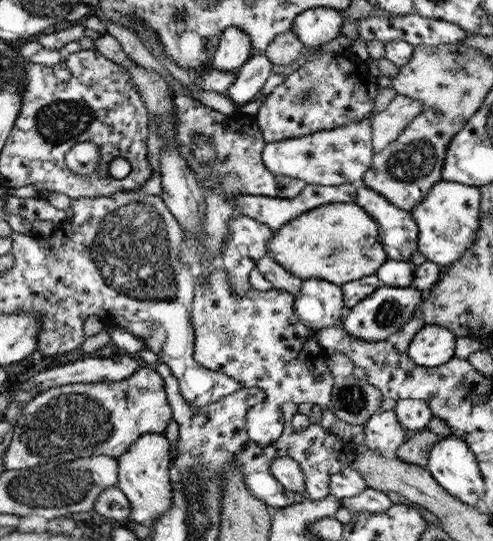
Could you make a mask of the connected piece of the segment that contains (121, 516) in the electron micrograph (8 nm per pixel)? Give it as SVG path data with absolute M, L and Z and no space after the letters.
M112 486L99 493L94 504L97 514L111 518L116 524L125 524L132 512L131 502L120 487Z

